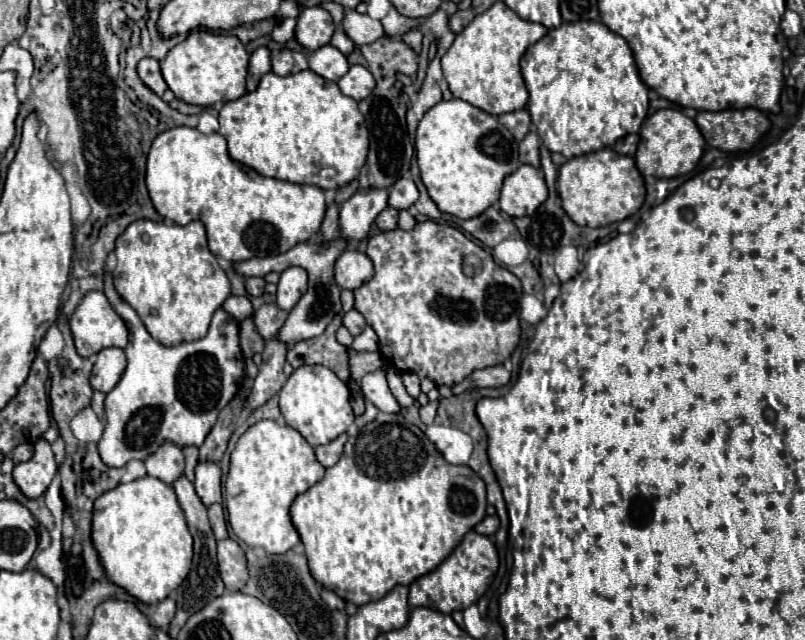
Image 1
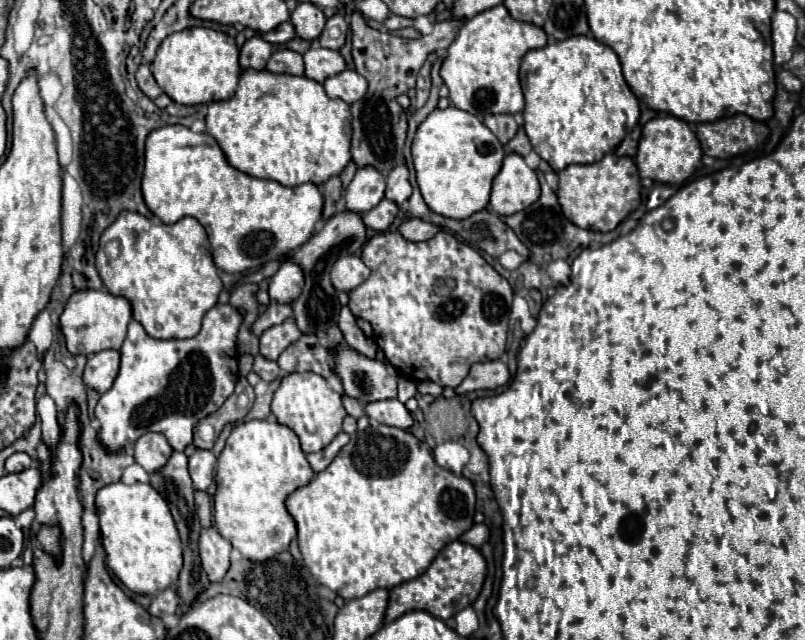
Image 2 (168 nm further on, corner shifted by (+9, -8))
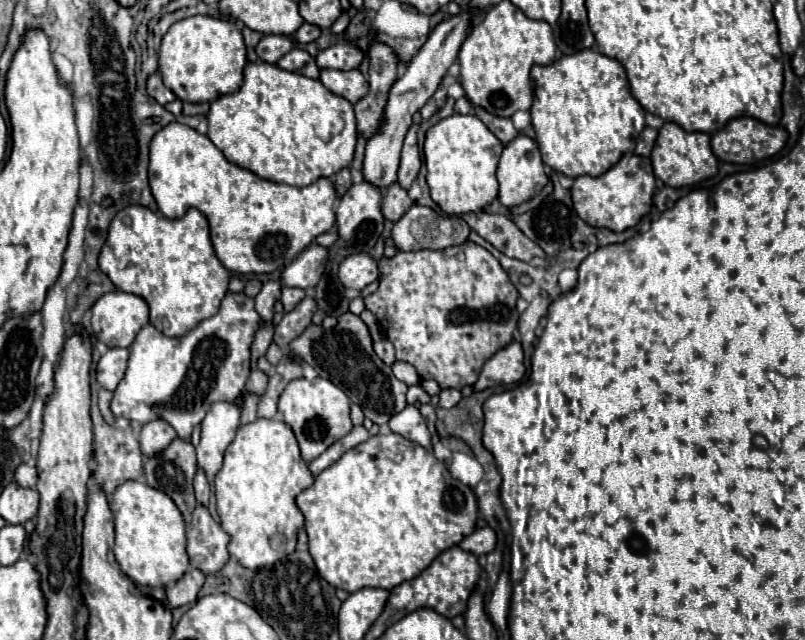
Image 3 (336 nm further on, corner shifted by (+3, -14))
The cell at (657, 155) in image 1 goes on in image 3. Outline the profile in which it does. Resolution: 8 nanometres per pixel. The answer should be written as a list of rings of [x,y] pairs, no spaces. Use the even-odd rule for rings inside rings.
[[[665,123],[659,129],[659,137],[651,151],[651,165],[657,179],[669,187],[685,187],[709,179],[717,173],[717,159],[711,155],[709,135],[707,133],[687,133],[677,123]]]

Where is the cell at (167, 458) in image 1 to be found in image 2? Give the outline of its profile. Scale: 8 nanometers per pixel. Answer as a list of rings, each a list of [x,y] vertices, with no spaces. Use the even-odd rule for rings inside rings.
[[[145,433],[133,445],[133,457],[147,473],[161,469],[167,463],[171,451],[173,449],[163,433]]]

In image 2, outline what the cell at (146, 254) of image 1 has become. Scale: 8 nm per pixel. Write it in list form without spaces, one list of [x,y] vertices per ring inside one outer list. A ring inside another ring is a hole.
[[[129,211],[119,213],[119,215],[117,215],[117,221],[113,221],[113,223],[103,231],[103,235],[101,235],[101,243],[99,243],[99,251],[97,251],[97,271],[99,271],[101,279],[103,279],[103,285],[105,285],[113,295],[123,295],[123,297],[127,297],[127,299],[131,301],[133,319],[139,321],[139,323],[145,327],[145,331],[147,331],[151,337],[155,337],[155,339],[189,339],[189,337],[195,337],[195,335],[199,333],[199,329],[201,329],[201,319],[203,319],[203,315],[217,303],[217,297],[219,297],[219,293],[221,293],[221,289],[223,289],[223,283],[221,283],[221,279],[219,279],[219,275],[217,275],[217,267],[215,267],[215,263],[213,263],[213,249],[211,249],[211,245],[209,245],[207,233],[205,233],[203,225],[201,225],[195,217],[183,217],[183,219],[179,219],[177,223],[165,225],[165,223],[153,223],[151,219],[143,217],[141,213],[129,213]]]

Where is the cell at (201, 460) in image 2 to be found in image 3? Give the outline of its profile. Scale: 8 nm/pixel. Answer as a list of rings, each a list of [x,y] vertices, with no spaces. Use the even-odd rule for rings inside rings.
[[[213,403],[201,423],[197,463],[207,481],[213,481],[223,465],[223,453],[239,427],[241,409],[235,403]]]

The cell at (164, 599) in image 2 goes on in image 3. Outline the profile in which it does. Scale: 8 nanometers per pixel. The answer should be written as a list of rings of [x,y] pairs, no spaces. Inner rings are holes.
[[[189,569],[187,575],[183,575],[183,579],[179,579],[175,585],[167,587],[167,599],[165,599],[165,607],[167,609],[177,609],[183,605],[189,605],[197,599],[199,589],[205,583],[205,575],[199,569]]]

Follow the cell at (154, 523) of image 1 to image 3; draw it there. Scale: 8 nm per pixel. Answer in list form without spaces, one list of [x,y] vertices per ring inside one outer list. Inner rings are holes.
[[[127,481],[115,489],[109,507],[115,519],[113,553],[121,571],[135,585],[153,589],[167,587],[189,571],[185,521],[175,503],[171,503],[163,491],[147,487],[145,483]]]

